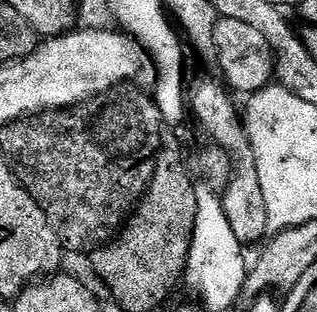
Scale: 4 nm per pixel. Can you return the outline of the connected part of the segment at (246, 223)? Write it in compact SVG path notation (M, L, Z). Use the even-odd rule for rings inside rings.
M210 80L196 81L194 89L191 87L188 92L188 108L193 118L195 116L195 118L198 119L199 126L214 139L211 141L213 141L217 147L223 148L224 151L230 155L230 160L234 164L234 173L228 182L226 191L221 193L224 214L228 218L229 224L232 225L232 234L236 234L238 241L240 241L243 246L254 246L259 243L257 240L263 239L262 241L265 241L270 232L270 227L268 226L268 210L264 207L264 190L260 190L260 174L256 170L256 158L254 157L250 139L246 133L246 125L243 117L240 115L239 109L238 112L234 109L233 102L230 101L229 96L226 94L227 89L223 87L221 83L219 84L220 85Z

